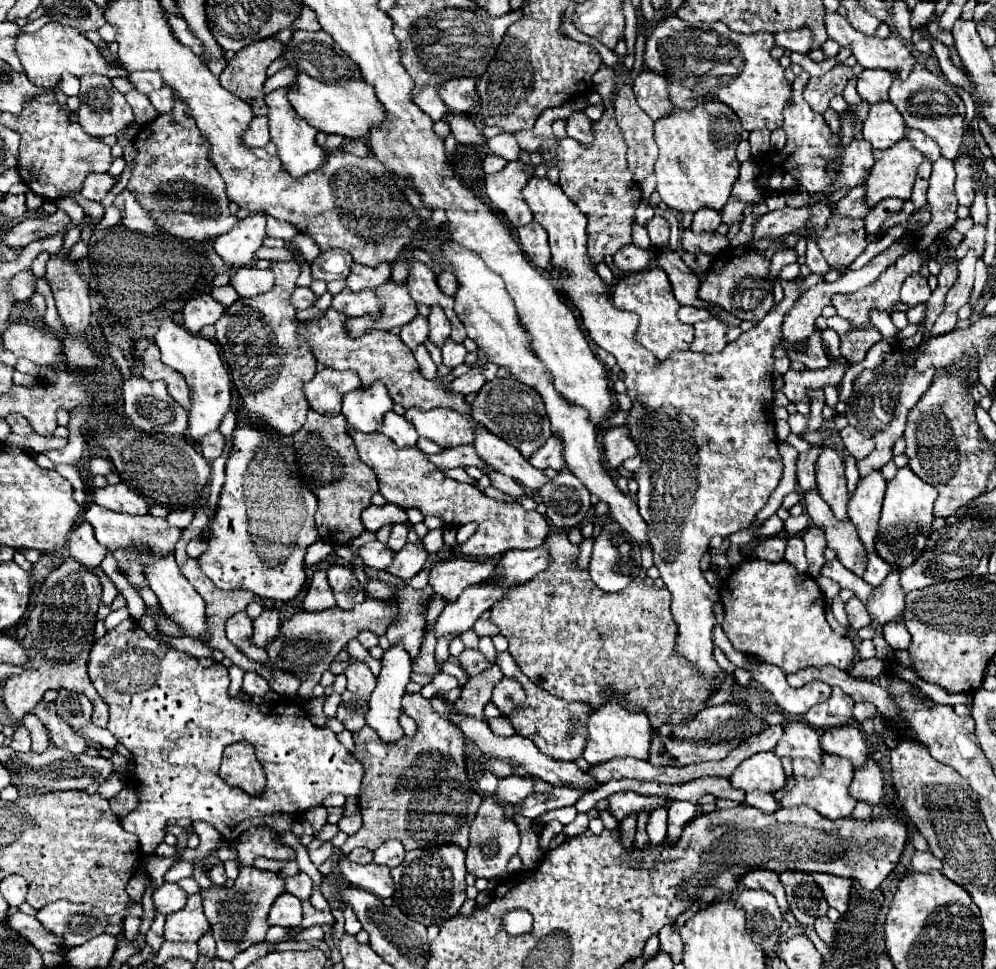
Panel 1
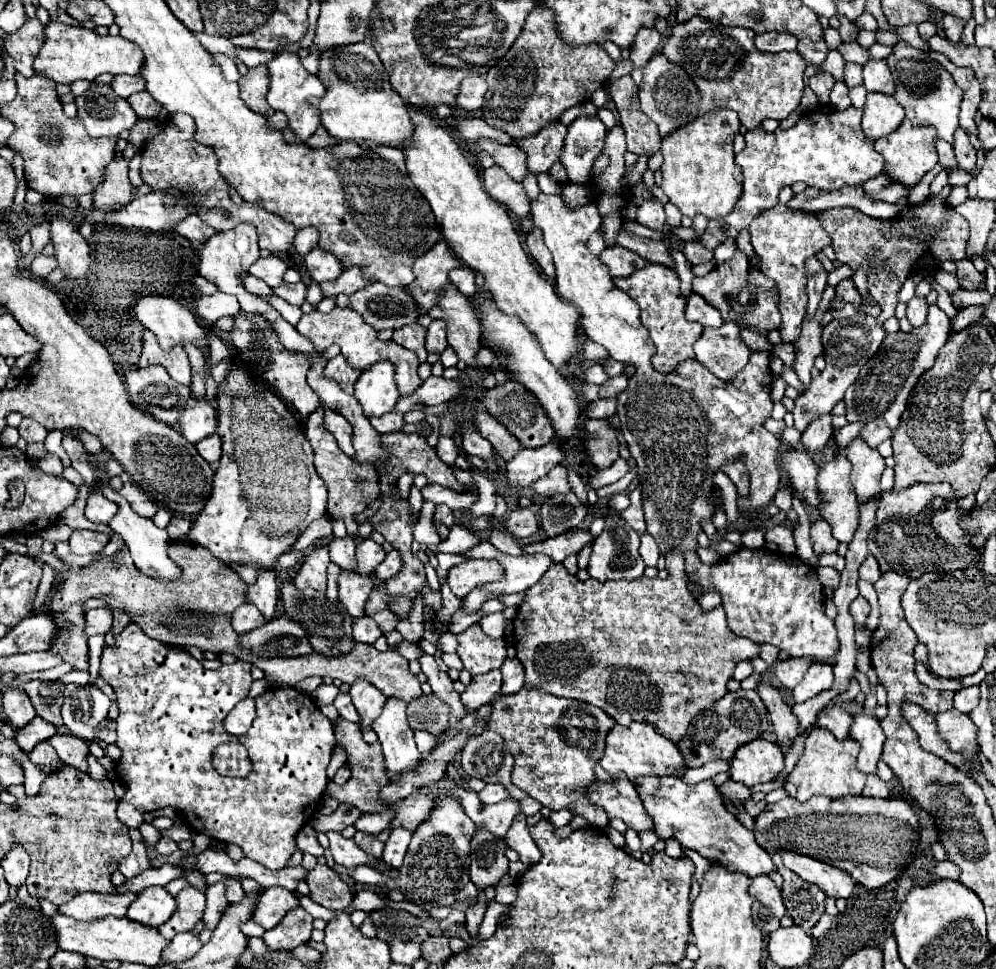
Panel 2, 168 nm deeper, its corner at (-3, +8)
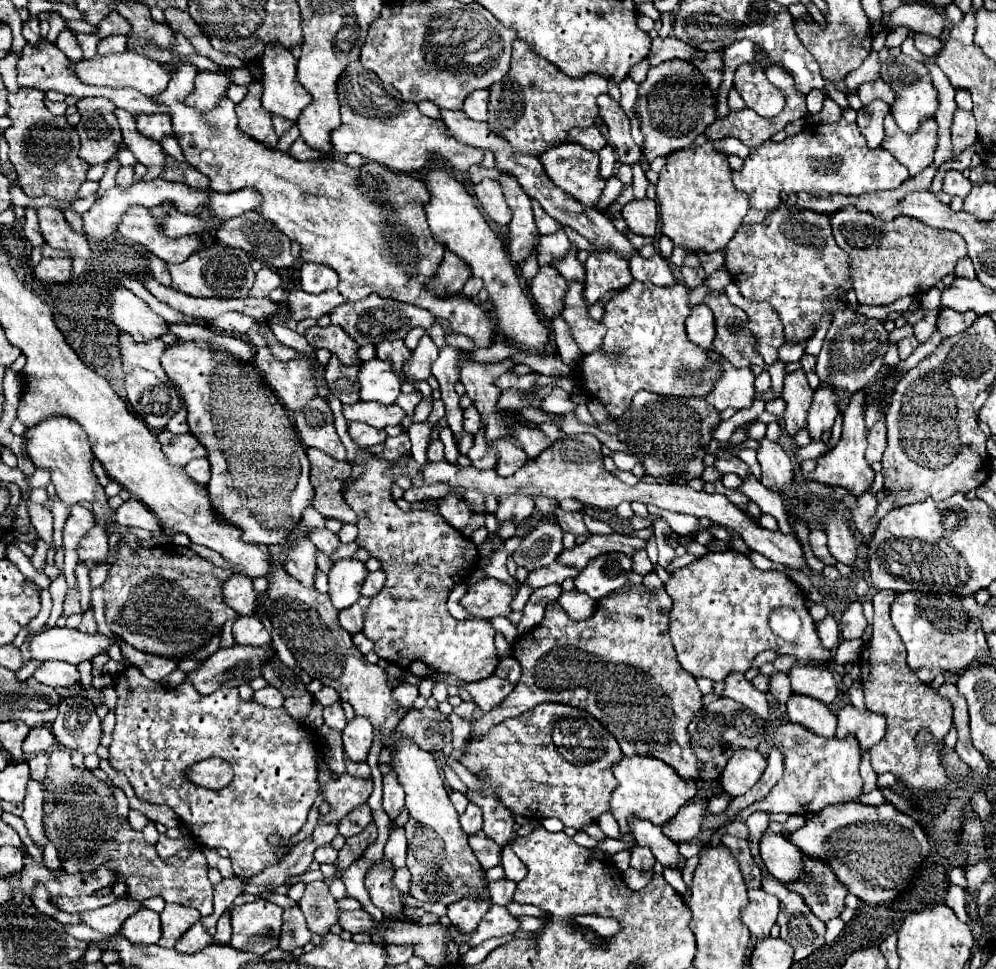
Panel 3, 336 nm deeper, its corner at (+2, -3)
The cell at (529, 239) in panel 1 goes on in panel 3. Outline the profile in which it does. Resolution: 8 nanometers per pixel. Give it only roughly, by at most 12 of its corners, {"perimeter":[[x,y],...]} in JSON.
{"perimeter":[[539,266],[531,294],[545,318],[563,308],[567,282],[553,266]]}

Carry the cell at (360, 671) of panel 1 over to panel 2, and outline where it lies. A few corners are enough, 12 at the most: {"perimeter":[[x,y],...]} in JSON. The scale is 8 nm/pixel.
{"perimeter":[[368,681],[350,687],[358,725],[372,729],[386,697]]}

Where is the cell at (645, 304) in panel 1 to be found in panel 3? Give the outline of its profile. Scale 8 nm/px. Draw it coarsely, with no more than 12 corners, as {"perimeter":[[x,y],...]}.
{"perimeter":[[633,280],[607,304],[580,388],[619,418],[637,390],[707,396],[687,288]]}

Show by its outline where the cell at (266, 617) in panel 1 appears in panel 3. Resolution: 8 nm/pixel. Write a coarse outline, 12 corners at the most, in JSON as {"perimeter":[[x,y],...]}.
{"perimeter":[[233,574],[223,598],[241,616],[253,616],[259,596],[253,580]]}

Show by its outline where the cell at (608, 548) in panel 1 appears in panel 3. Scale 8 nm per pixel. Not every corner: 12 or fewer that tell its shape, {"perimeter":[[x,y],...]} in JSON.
{"perimeter":[[591,558],[575,588],[593,600],[623,588],[631,558]]}

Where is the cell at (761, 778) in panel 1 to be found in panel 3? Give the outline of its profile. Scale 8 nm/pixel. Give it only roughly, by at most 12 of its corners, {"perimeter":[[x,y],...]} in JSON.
{"perimeter":[[735,750],[719,778],[743,796],[767,768],[759,750]]}

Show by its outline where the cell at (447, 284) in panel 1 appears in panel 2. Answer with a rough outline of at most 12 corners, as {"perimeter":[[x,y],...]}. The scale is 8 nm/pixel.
{"perimeter":[[468,267],[450,271],[450,281],[464,295],[476,293],[474,271]]}

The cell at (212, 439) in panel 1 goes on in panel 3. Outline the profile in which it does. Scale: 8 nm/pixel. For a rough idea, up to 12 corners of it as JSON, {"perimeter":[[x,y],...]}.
{"perimeter":[[195,458],[185,472],[199,484],[207,484],[211,466],[207,458]]}

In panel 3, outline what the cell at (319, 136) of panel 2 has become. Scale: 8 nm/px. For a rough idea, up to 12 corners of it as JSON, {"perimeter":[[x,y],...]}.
{"perimeter":[[295,140],[289,152],[297,160],[319,160],[315,148],[307,146],[305,140]]}

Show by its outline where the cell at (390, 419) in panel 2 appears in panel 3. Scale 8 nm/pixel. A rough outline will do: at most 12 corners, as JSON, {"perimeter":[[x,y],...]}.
{"perimeter":[[351,422],[349,434],[363,448],[387,440],[383,430]]}

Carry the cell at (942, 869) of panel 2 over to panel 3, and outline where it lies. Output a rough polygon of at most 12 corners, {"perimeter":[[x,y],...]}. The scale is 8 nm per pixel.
{"perimeter":[[951,884],[945,904],[969,922],[965,890]]}

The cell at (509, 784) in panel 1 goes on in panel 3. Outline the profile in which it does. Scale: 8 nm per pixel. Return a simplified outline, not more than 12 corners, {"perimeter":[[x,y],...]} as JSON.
{"perimeter":[[469,804],[461,814],[465,834],[475,834],[483,828],[483,812]]}

